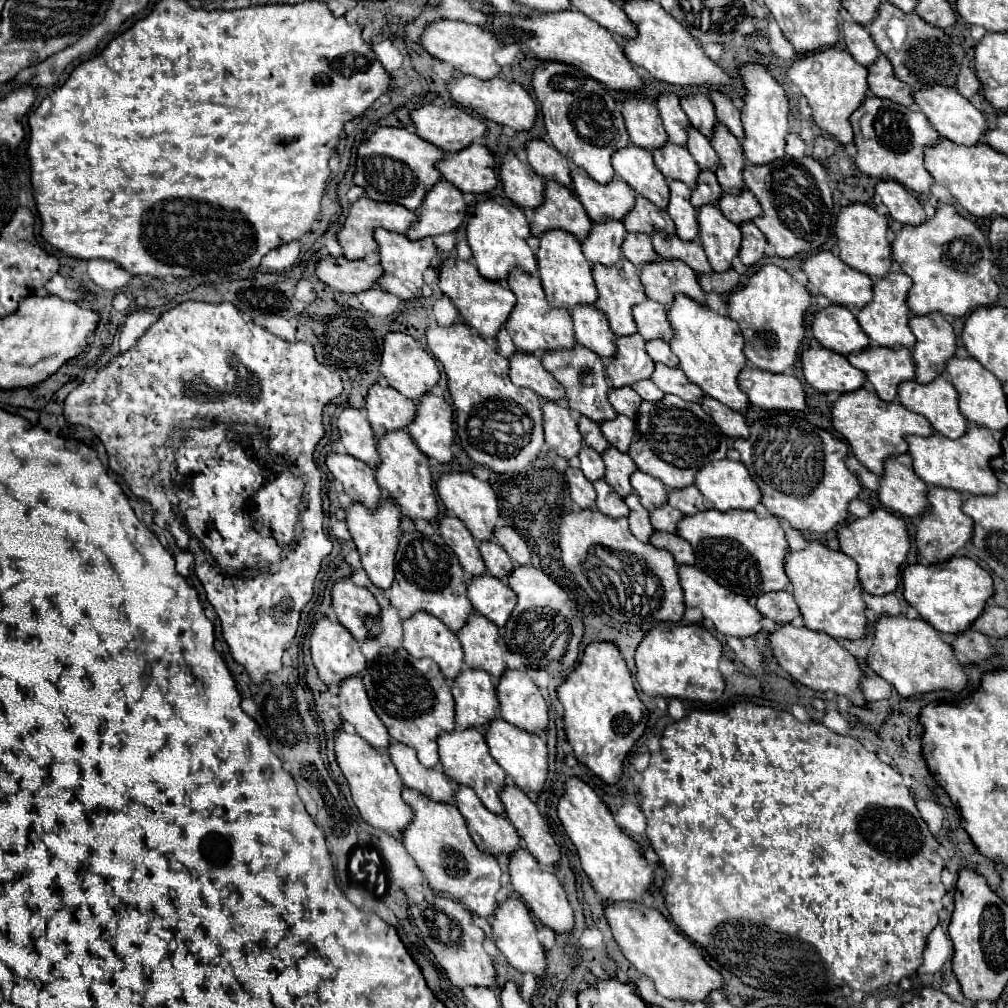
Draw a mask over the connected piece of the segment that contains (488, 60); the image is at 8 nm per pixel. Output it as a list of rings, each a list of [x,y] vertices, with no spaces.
[[[435,21],[431,25],[427,25],[423,37],[421,37],[421,45],[437,59],[453,65],[457,71],[465,73],[465,75],[475,75],[479,79],[491,79],[491,77],[499,77],[501,75],[501,67],[495,63],[493,53],[497,49],[503,47],[501,41],[497,41],[497,37],[487,31],[481,29],[477,25],[469,25],[463,21]]]

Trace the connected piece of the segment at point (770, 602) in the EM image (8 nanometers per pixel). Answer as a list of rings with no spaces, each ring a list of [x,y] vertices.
[[[789,591],[765,593],[765,595],[757,597],[757,609],[759,609],[759,613],[763,613],[763,617],[769,617],[777,623],[791,623],[795,617],[801,615],[801,611]]]

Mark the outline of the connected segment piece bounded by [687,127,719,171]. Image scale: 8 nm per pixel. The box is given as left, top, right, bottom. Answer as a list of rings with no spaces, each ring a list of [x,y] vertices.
[[[693,127],[689,129],[689,145],[687,151],[693,155],[693,159],[697,161],[697,165],[703,171],[715,171],[719,165],[719,157],[715,153],[715,149],[711,147],[709,139],[703,137],[701,133],[697,133]]]

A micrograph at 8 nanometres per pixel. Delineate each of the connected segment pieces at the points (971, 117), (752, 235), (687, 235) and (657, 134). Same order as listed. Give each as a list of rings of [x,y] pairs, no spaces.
[[[927,85],[925,89],[915,91],[913,99],[917,107],[925,113],[925,117],[931,121],[931,125],[939,131],[939,135],[957,145],[977,145],[983,139],[983,135],[989,131],[983,113],[975,109],[971,101],[961,97],[957,89],[945,89],[943,85]]]
[[[743,223],[741,225],[741,233],[743,233],[743,245],[741,245],[739,259],[741,259],[743,265],[753,267],[757,261],[761,261],[765,257],[767,239],[757,229],[757,225],[753,225],[753,223]]]
[[[669,181],[671,201],[667,207],[669,217],[675,221],[677,237],[683,241],[695,241],[699,237],[697,211],[691,205],[691,189],[681,181]]]
[[[627,95],[627,101],[623,105],[623,117],[633,145],[655,151],[669,141],[659,111],[647,97]]]

